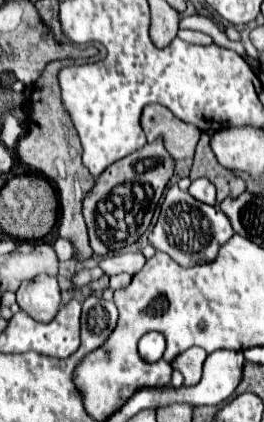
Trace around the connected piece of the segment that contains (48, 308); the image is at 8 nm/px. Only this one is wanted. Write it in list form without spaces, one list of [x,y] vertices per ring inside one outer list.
[[[38,275],[36,279],[22,283],[16,297],[20,309],[40,323],[50,323],[60,311],[60,287],[56,277],[50,275]]]

